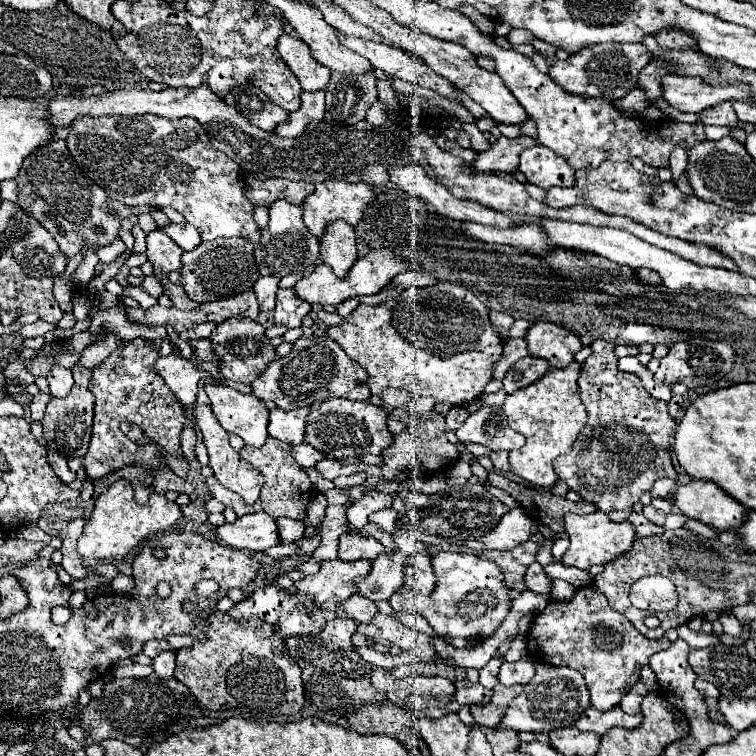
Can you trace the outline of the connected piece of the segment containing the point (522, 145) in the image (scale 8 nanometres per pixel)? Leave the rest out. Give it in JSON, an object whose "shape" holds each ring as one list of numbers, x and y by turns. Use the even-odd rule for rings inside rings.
{"shape":[[528,136,520,138,500,138,490,148,478,152,476,160,470,164,472,172,506,172,516,174,518,172,518,156,522,150,536,146,538,142]]}

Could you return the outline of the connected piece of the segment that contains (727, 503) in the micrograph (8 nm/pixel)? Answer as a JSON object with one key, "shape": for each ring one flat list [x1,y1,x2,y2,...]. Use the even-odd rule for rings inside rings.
{"shape":[[692,480,686,486,678,486,676,494,674,494,674,504,678,506,678,510,682,510,688,518,700,520,716,530,736,530,742,526,744,518,746,518,746,508,742,504,738,504,732,496,728,496,722,488,718,488,714,482,708,480]]}

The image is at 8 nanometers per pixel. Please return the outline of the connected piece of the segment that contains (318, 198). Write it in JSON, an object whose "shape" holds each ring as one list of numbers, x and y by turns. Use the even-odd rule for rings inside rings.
{"shape":[[326,180,326,182,318,182,316,190,304,200,304,224,310,228,312,234,316,234,318,238,322,238,324,228,334,222,334,220,346,220,350,224,356,224,364,210,368,208,368,204,376,198,374,186,366,184,366,182,342,182,342,180]]}

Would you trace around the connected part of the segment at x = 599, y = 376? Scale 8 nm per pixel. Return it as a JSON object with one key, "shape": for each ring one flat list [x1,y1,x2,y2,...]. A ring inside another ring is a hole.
{"shape":[[596,340,592,344,592,354,582,364,582,372,578,378,578,390,580,390,580,398,588,412,588,422,598,422,598,468,592,462,588,462,590,458,580,454,582,448,588,448,580,442,572,448,570,454,554,460,554,470,558,478,568,484,570,490,580,494,582,500,592,502,600,512,608,514,612,522,624,522,628,514,632,512,632,504,636,504,638,498,646,490,650,490,658,478,672,478,674,482,678,482,678,472,674,470,674,464,672,464,672,442,676,434,676,422,668,414,668,404,652,398,644,390,636,374,618,370,612,342]]}

